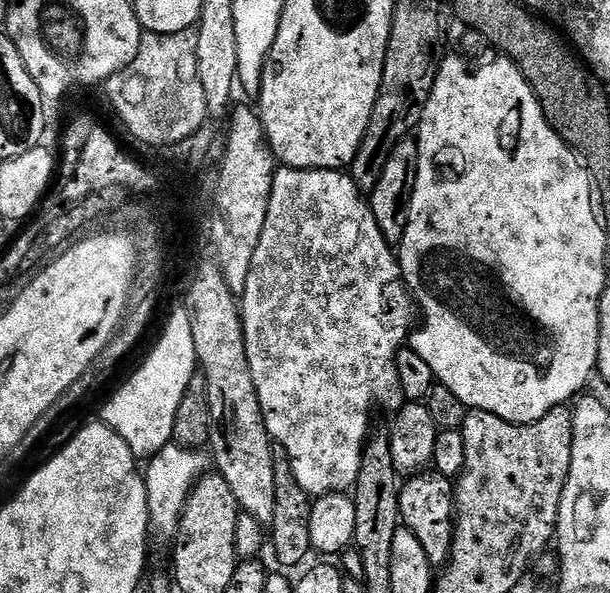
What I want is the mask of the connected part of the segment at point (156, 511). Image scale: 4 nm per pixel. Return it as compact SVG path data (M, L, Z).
M175 442L164 446L152 459L147 460L144 467L146 496L149 507L149 533L147 535L147 552L151 555L151 568L162 570L167 564L167 555L171 554L174 541L179 533L182 513L186 501L195 484L215 470L213 454L201 449L182 448Z

